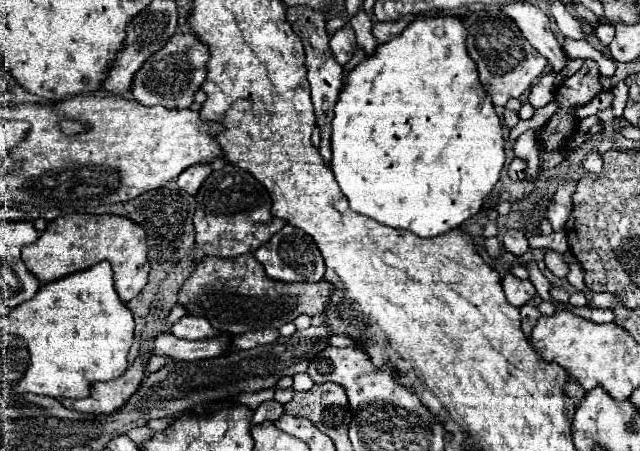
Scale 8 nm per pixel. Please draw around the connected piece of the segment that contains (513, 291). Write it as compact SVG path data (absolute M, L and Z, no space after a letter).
M510 271L502 279L502 289L506 293L508 303L514 305L514 307L522 307L524 303L528 303L536 295L536 289L534 289L534 285L530 281L518 279Z

